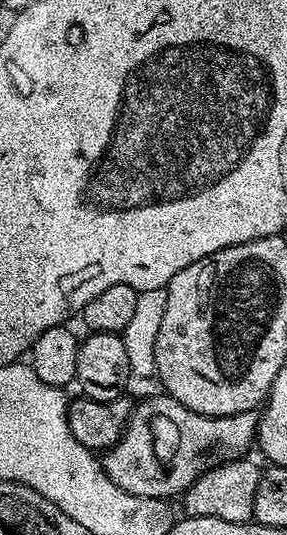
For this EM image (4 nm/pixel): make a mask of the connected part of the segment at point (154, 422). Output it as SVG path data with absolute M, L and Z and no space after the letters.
M165 392L151 394L148 398L136 401L131 408L131 415L123 435L111 446L111 449L102 455L103 470L125 492L142 498L161 498L164 500L178 499L192 484L199 479L201 465L199 458L220 450L223 456L243 456L247 449L252 449L257 438L259 428L259 414L255 410L237 412L233 416L205 416L185 408L177 400L173 400Z

